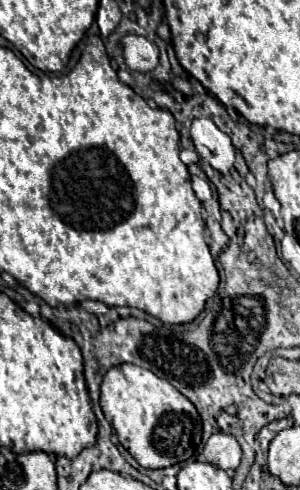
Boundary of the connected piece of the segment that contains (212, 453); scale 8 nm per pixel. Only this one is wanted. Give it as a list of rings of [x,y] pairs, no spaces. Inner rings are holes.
[[[216,432],[208,438],[208,442],[204,446],[204,458],[206,458],[206,462],[210,462],[222,470],[236,470],[240,464],[240,458],[242,458],[242,450],[234,436]]]

